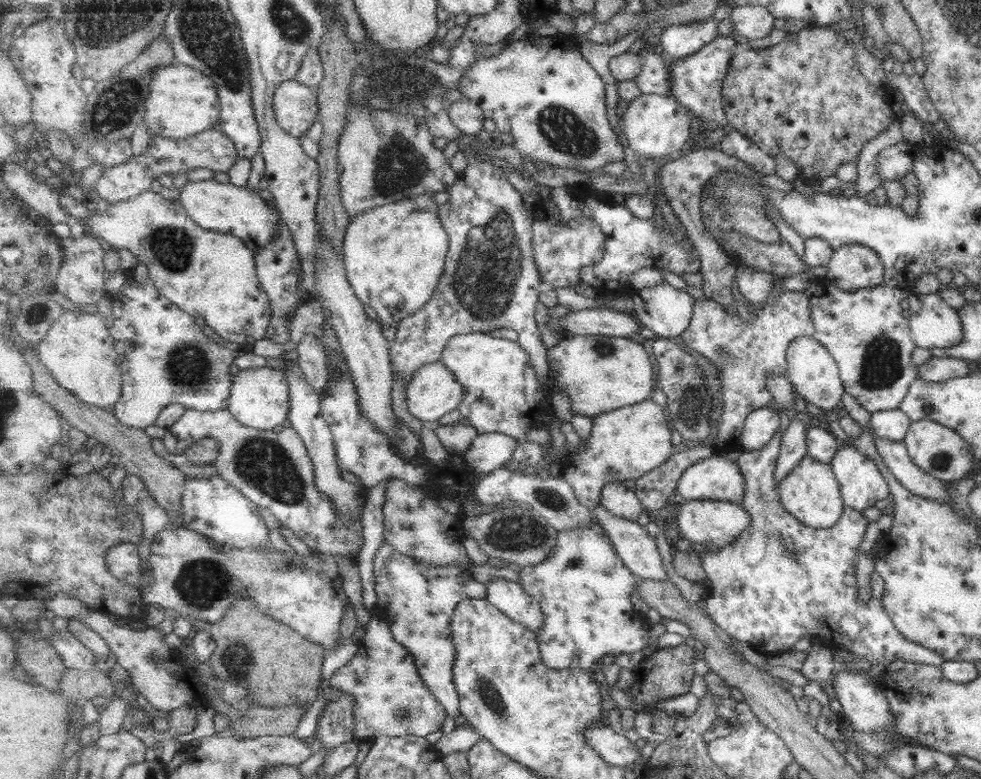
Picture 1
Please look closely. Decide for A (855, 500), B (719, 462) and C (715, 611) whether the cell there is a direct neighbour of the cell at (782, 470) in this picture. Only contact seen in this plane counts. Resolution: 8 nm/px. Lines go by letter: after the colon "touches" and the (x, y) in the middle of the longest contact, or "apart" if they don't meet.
A: apart
B: apart
C: touches (776, 459)

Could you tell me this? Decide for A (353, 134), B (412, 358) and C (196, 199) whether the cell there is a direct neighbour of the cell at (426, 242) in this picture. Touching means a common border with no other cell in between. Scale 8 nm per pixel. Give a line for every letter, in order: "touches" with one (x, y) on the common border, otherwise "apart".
A: touches (392, 202)
B: touches (444, 266)
C: apart

